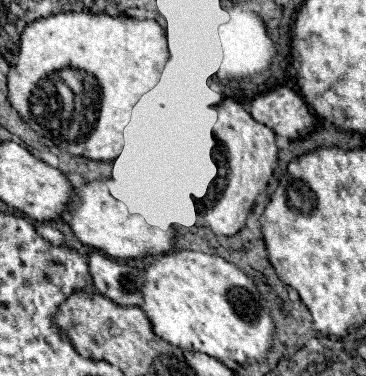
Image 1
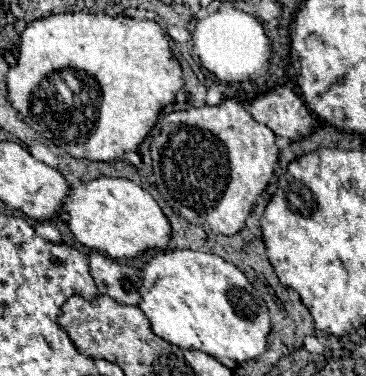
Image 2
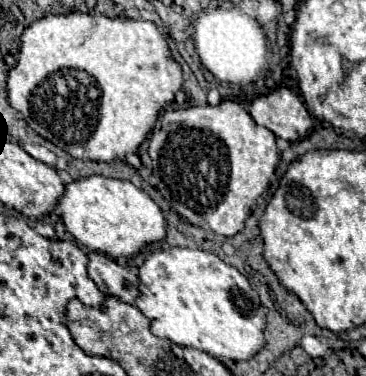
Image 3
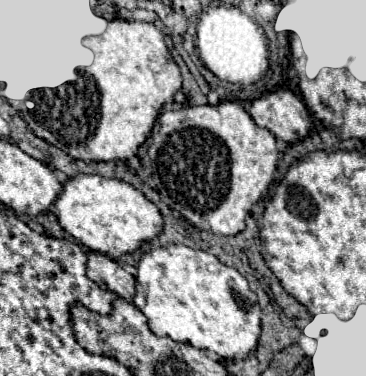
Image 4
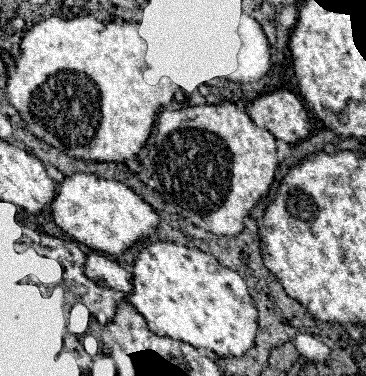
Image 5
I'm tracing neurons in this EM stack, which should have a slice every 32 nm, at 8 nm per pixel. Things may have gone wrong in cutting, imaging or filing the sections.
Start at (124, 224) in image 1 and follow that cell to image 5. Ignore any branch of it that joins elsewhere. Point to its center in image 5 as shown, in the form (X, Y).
(98, 213)

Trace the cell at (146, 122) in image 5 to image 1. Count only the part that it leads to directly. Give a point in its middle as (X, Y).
(92, 84)

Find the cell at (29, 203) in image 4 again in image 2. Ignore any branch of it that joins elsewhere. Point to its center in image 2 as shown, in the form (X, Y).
(24, 184)

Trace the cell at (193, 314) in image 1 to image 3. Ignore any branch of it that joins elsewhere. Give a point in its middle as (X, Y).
(192, 298)

